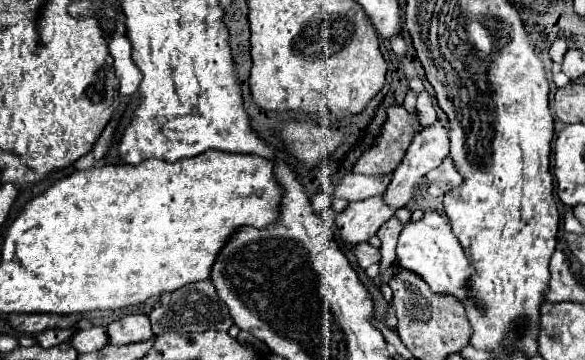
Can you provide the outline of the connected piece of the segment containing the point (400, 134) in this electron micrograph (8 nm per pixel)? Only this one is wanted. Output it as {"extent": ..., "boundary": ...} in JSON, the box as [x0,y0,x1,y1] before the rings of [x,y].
{"extent":[353,106,419,174],"boundary":[[[389,106],[387,120],[381,126],[373,146],[367,148],[353,166],[357,174],[393,174],[401,164],[413,136],[419,132],[417,112],[409,112],[403,106]]]}

